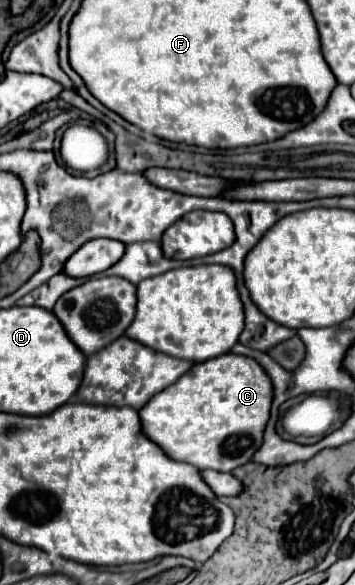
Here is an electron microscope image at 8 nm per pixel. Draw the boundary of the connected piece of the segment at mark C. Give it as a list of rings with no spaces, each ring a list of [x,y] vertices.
[[[223,354],[203,364],[195,364],[187,374],[183,374],[175,384],[155,394],[145,408],[141,408],[139,416],[143,422],[145,434],[159,444],[169,458],[185,460],[199,470],[213,468],[219,472],[231,472],[251,460],[251,456],[259,450],[263,442],[263,432],[269,420],[273,402],[273,384],[267,372],[249,356]]]

